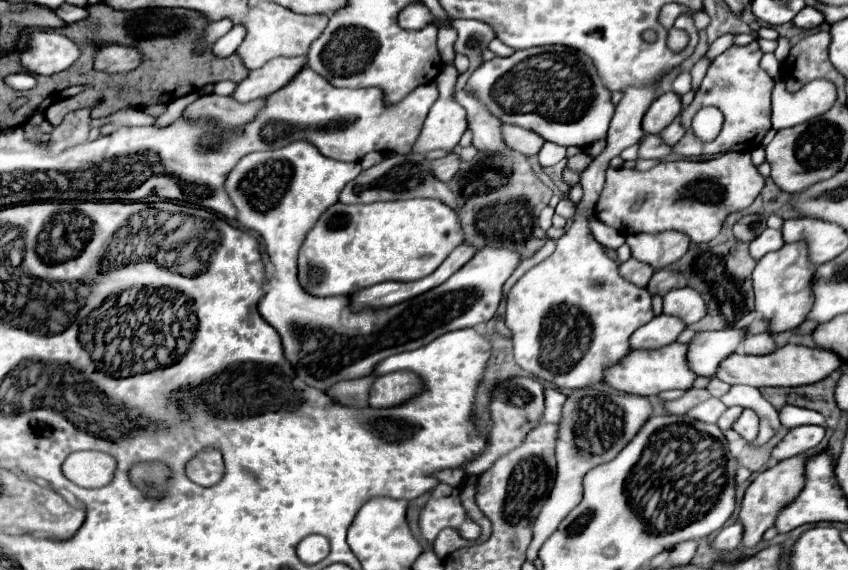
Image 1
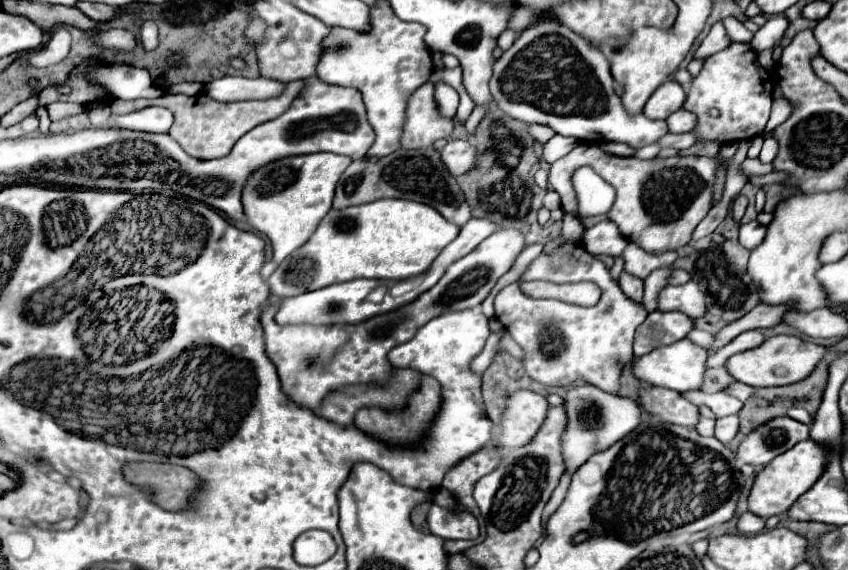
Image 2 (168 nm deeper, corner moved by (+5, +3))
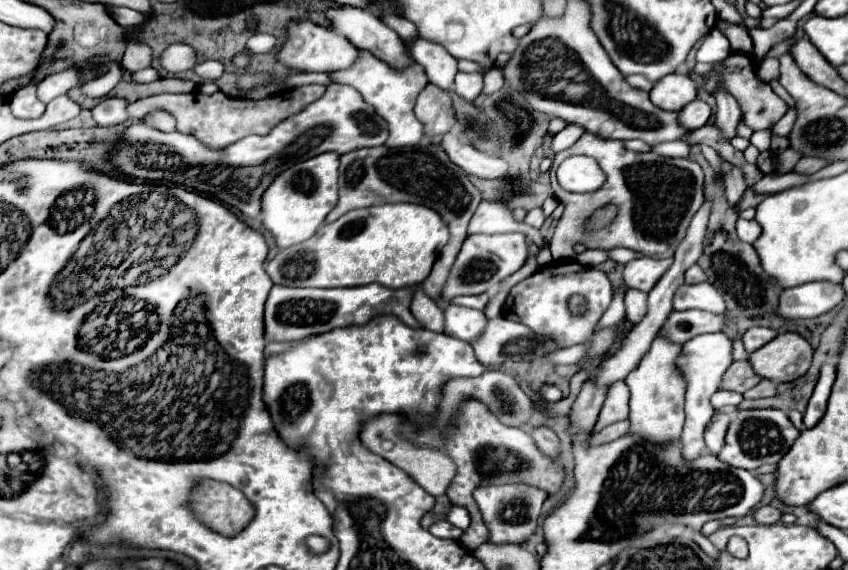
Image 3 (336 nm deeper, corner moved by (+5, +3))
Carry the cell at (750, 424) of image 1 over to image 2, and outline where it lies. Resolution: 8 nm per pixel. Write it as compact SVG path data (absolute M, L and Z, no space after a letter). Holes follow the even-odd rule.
M729 415L729 417L721 417L717 419L717 427L715 427L715 437L723 443L729 443L739 431L739 415Z

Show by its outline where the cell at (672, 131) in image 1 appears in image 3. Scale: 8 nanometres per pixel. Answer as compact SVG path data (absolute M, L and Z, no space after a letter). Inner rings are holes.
M701 99L691 101L689 105L685 105L679 111L679 121L683 121L683 125L689 131L703 127L709 121L709 117L711 117L711 107L705 101L701 101Z

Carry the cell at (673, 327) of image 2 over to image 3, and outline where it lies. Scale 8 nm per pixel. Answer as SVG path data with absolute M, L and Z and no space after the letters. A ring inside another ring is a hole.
M673 311L659 333L667 333L671 341L685 343L701 333L721 331L723 325L725 325L725 315L709 311Z

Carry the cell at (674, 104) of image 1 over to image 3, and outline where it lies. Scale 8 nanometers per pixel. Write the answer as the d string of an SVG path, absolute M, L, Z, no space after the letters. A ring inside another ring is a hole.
M673 73L657 81L649 95L657 107L669 111L681 111L687 103L691 103L697 97L697 85L689 75Z

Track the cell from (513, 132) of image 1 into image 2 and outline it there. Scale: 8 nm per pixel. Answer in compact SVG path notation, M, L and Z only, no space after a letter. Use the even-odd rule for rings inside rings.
M529 125L527 131L529 131L529 135L531 135L535 141L539 141L539 143L547 143L547 141L555 135L553 129L543 127L543 125Z

